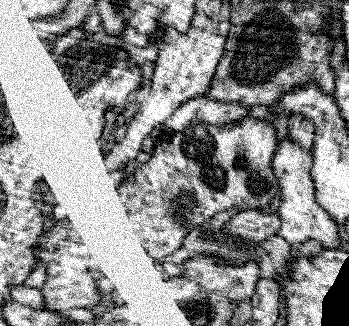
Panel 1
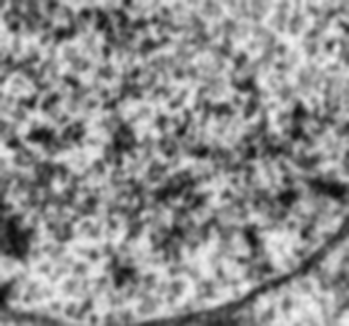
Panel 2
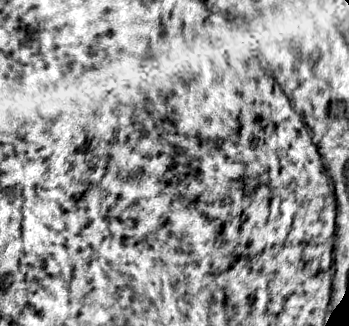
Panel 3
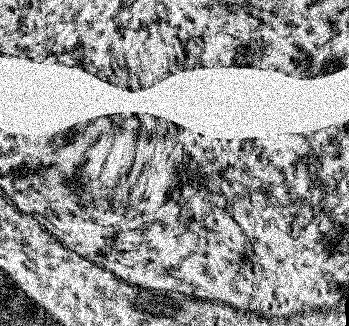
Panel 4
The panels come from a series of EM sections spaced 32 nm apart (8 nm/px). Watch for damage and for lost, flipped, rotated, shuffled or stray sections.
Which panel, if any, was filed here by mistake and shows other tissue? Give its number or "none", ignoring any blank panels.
1

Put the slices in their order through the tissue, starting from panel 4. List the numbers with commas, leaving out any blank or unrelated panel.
4, 2, 3

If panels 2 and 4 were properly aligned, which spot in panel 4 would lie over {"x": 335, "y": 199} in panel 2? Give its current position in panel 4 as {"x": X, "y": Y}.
{"x": 21, "y": 180}

